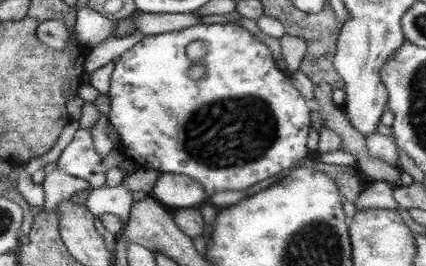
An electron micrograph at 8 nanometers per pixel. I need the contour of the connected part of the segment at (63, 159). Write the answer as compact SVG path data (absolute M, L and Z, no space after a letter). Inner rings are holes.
M83 128L75 131L73 139L63 148L55 163L57 169L86 180L93 189L105 186L101 159L93 149L91 134Z

